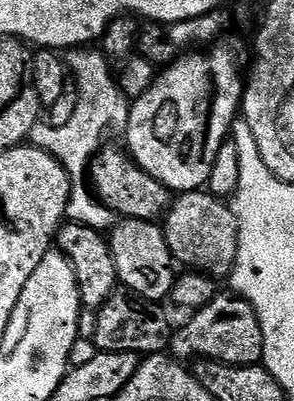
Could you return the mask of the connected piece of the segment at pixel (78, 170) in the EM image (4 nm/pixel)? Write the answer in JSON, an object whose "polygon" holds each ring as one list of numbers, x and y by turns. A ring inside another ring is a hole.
{"polygon":[[85,49,80,52,81,55,81,91,77,95,77,108,72,126,85,127,82,131,73,131,74,129,54,130,48,122,38,122,37,126,31,132,31,143,35,147,44,147,52,149,57,158,65,164,65,170,70,176,84,176,87,171,86,164,92,160,93,156,101,150,105,134,117,126,117,129,124,128,129,122,130,100,122,93,118,80,115,78,115,71,111,66,110,60,106,58,100,50]]}

